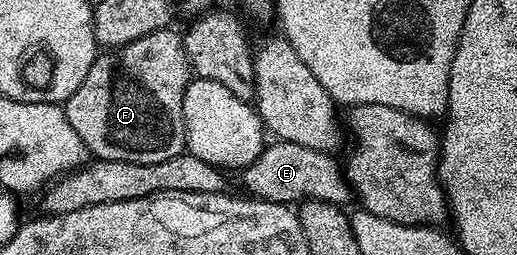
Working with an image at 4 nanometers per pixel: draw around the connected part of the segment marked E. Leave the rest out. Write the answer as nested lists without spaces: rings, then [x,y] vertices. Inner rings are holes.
[[[272,141],[251,165],[243,168],[244,187],[249,196],[265,199],[271,203],[299,204],[303,200],[320,200],[326,203],[344,205],[354,192],[346,178],[341,164],[332,160],[326,151],[306,149],[306,145]]]

